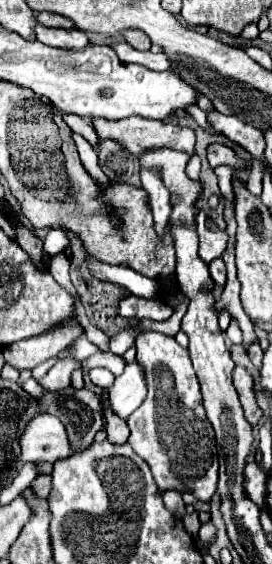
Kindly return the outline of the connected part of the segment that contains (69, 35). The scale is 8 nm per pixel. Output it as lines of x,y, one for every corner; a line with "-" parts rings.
37,24
37,40
43,44
49,44
53,48
65,48
65,50
83,50
89,40
85,32
73,28
73,30
53,30

